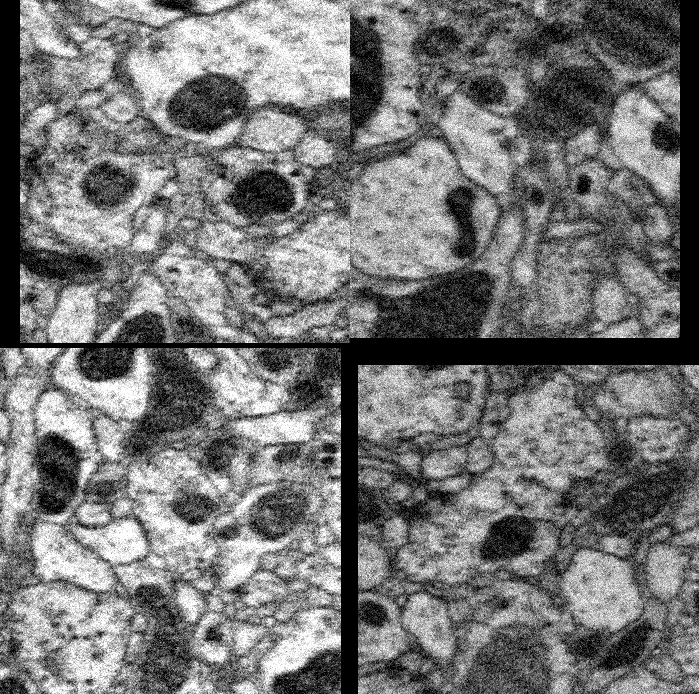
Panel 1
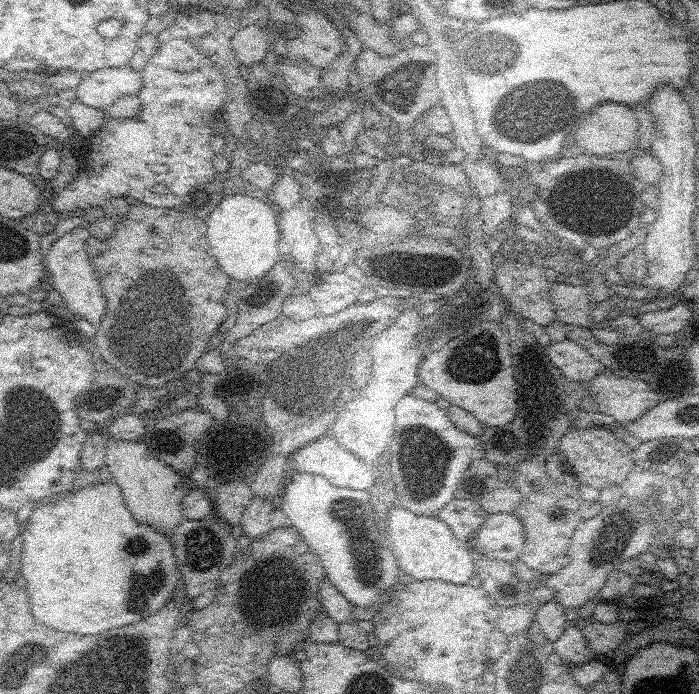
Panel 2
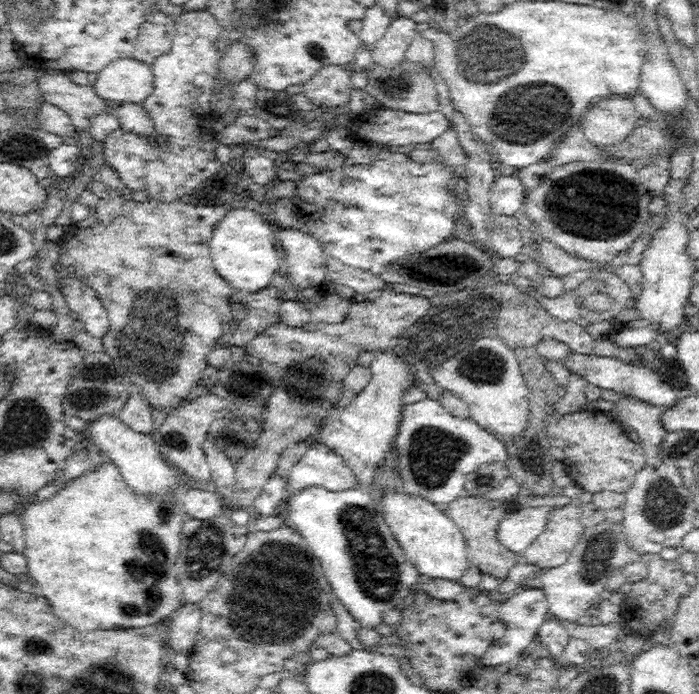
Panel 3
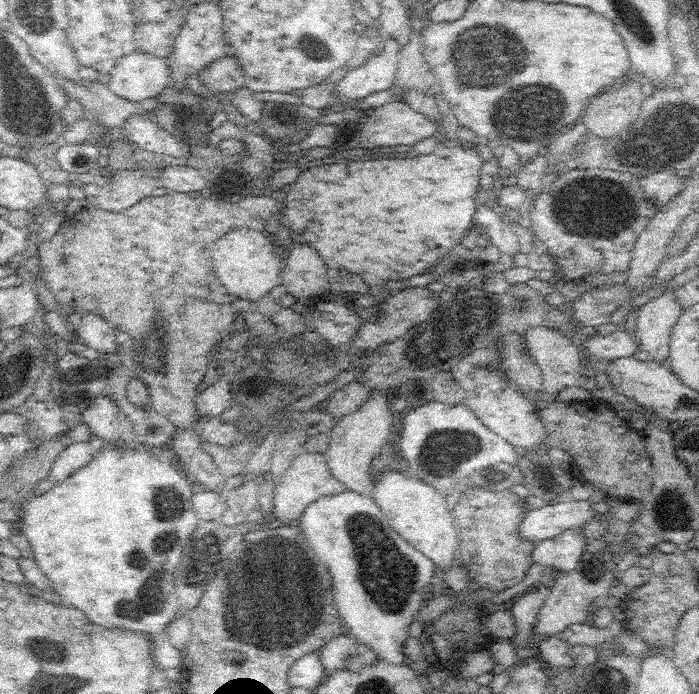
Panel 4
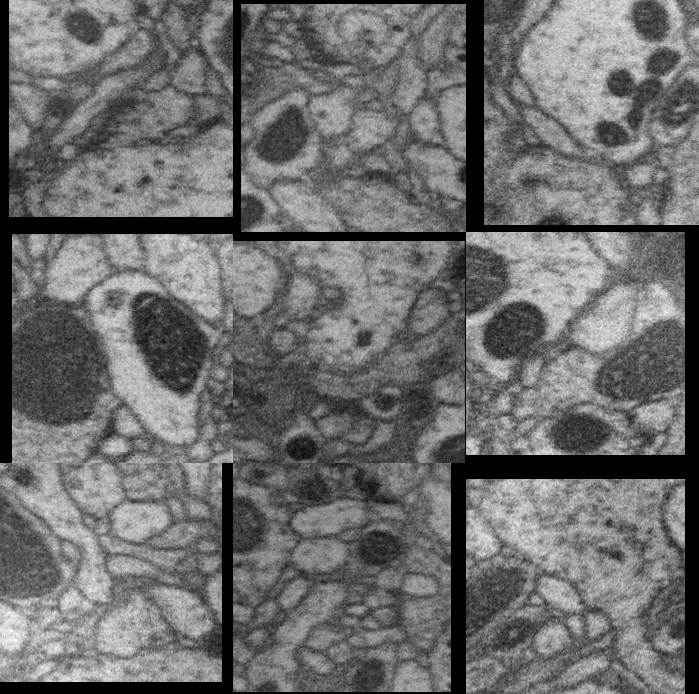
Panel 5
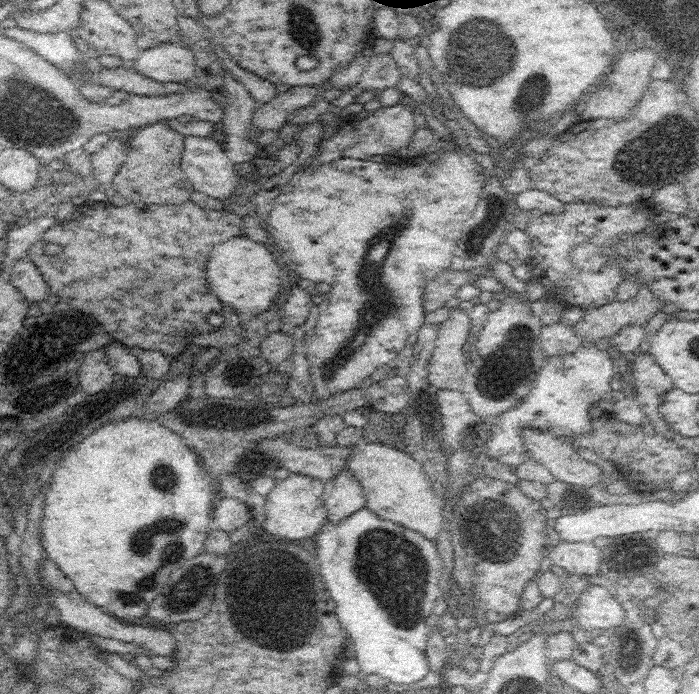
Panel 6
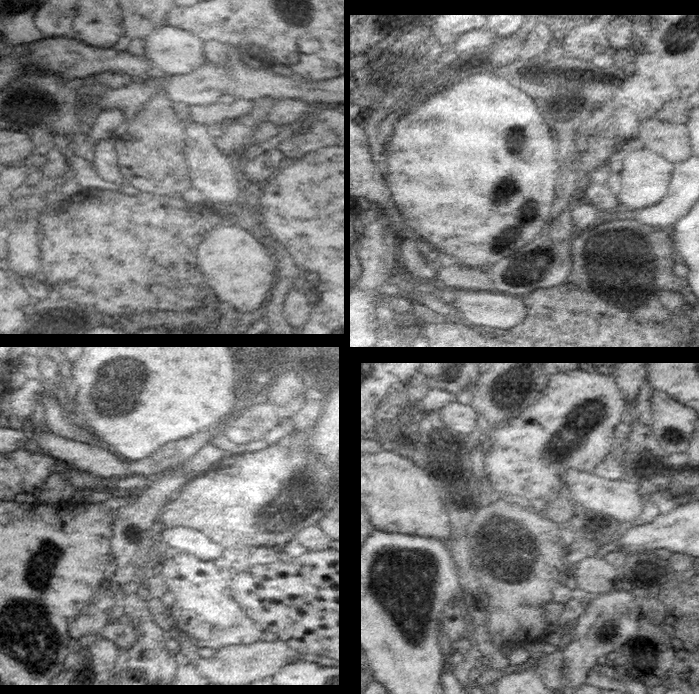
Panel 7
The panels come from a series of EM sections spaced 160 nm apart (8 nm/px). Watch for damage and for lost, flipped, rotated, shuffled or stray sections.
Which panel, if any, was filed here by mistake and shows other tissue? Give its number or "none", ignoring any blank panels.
none

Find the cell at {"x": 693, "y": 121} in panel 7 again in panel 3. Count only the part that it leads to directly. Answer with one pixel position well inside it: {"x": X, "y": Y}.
{"x": 428, "y": 537}

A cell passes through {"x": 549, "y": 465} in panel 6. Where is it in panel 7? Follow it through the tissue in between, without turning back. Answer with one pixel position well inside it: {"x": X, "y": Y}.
{"x": 622, "y": 499}

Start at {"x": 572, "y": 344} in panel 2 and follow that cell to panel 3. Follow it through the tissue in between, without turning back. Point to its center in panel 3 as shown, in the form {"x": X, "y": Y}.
{"x": 641, "y": 383}

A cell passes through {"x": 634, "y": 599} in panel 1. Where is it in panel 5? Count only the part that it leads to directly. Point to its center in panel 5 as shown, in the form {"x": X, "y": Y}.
{"x": 247, "y": 280}

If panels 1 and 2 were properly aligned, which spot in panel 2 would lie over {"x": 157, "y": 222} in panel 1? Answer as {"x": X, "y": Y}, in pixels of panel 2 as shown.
{"x": 487, "y": 227}

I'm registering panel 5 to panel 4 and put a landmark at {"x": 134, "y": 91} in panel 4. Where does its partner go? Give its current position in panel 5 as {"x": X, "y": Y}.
{"x": 122, "y": 541}

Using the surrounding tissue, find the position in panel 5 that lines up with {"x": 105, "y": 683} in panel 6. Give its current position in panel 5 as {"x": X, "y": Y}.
{"x": 589, "y": 213}

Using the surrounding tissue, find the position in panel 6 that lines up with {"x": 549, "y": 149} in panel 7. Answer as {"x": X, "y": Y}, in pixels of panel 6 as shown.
{"x": 200, "y": 481}

